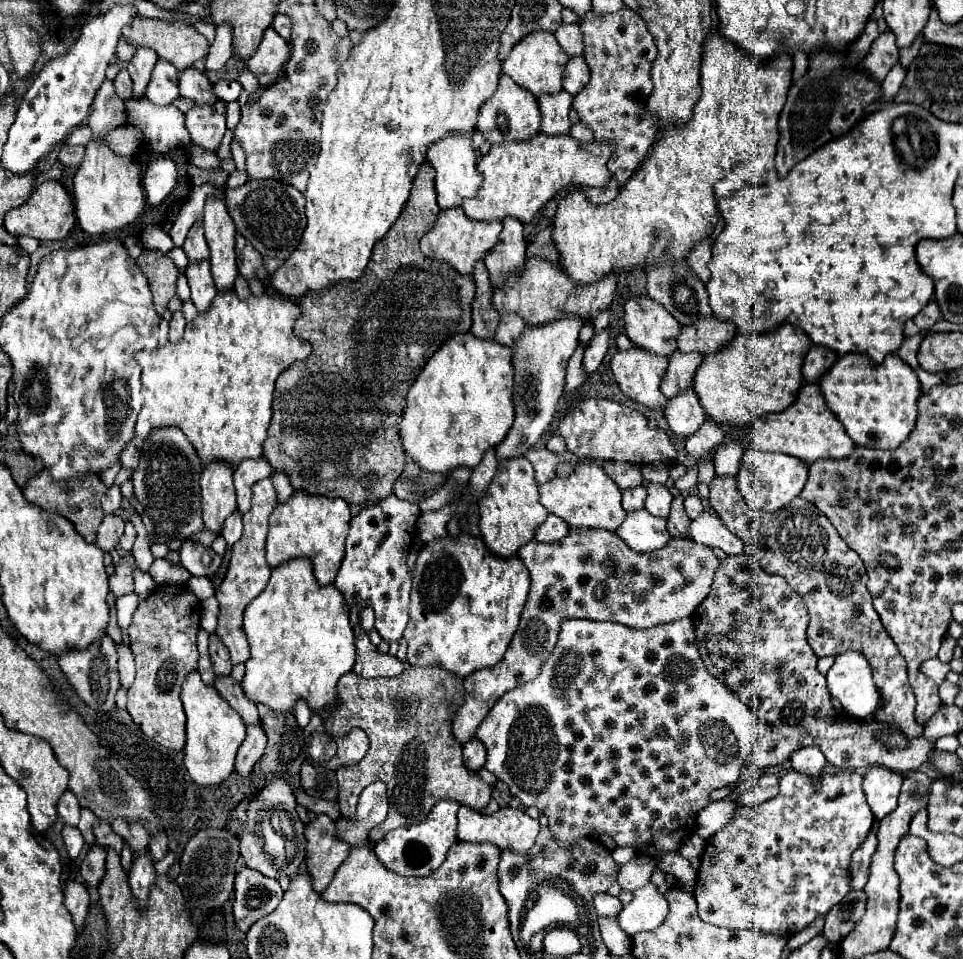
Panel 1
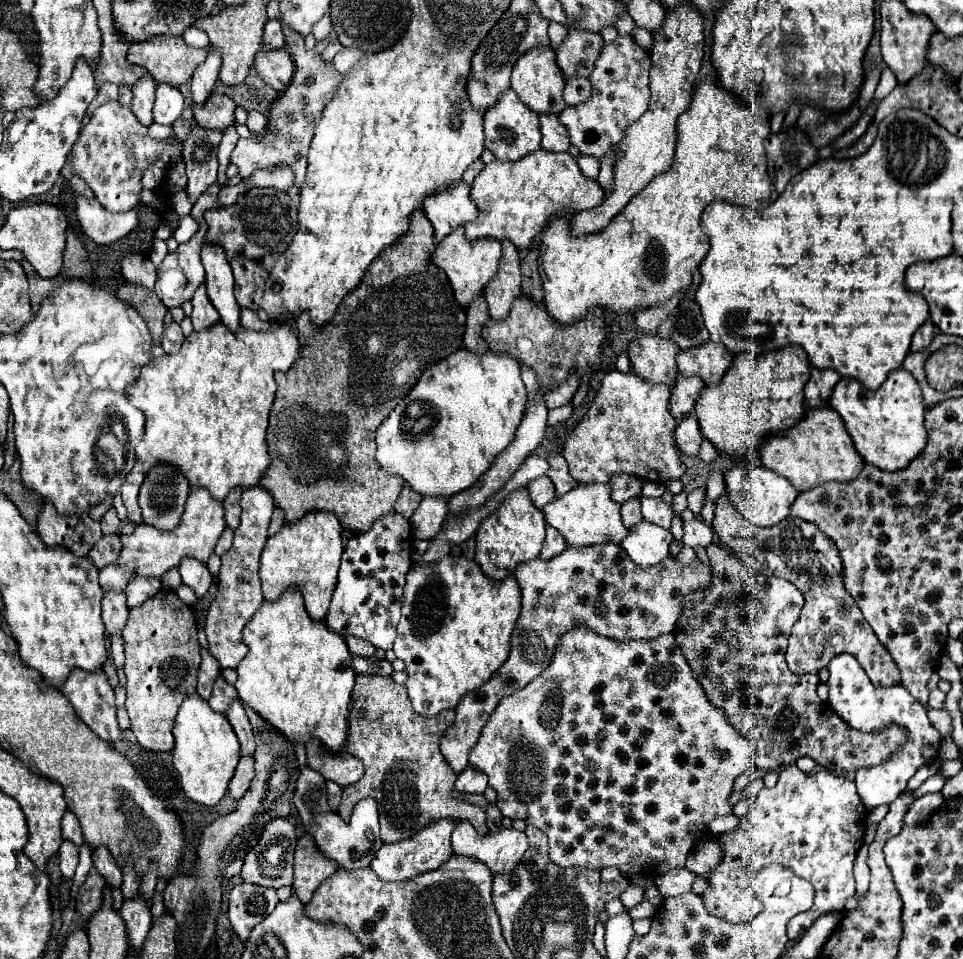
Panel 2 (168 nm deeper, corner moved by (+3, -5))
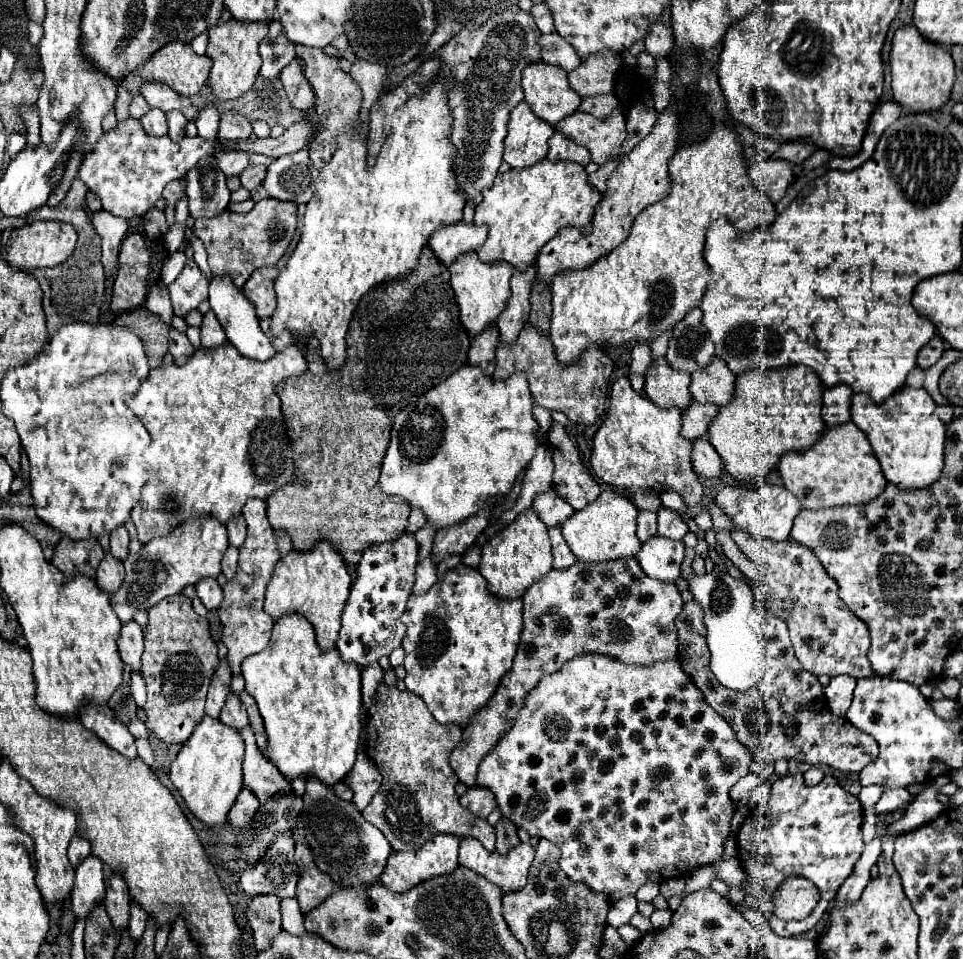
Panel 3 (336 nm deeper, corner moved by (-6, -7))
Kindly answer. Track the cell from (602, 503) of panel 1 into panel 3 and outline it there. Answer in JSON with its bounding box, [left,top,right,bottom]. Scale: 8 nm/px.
[560,492,640,562]

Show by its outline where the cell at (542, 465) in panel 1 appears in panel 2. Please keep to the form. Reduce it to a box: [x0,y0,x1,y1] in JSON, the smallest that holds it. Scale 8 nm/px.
[527,476,555,508]

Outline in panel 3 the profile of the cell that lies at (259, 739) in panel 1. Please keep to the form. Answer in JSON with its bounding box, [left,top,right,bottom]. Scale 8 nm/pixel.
[228,790,258,832]

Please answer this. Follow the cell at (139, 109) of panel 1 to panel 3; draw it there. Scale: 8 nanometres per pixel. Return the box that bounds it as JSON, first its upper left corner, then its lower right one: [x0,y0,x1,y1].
[164,182,184,227]

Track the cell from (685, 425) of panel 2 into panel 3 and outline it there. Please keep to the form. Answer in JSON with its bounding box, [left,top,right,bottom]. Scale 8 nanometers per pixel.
[692,438,722,478]

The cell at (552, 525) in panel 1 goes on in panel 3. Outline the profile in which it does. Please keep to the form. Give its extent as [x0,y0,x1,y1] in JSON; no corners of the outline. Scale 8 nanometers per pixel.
[548,528,576,570]

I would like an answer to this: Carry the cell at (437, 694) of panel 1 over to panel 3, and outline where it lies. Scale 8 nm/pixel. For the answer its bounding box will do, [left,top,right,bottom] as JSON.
[362,686,496,852]

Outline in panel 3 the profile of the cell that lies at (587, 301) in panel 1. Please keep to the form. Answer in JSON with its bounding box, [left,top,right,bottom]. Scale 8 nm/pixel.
[492,324,612,426]

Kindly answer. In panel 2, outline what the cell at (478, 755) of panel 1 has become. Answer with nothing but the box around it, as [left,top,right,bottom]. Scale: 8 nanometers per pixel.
[455,766,487,792]

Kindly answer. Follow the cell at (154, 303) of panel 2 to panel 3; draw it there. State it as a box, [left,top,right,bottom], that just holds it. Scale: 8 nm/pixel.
[114,308,168,368]

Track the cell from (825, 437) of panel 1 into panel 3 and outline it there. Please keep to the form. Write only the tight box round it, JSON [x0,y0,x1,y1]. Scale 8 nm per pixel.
[778,422,888,510]

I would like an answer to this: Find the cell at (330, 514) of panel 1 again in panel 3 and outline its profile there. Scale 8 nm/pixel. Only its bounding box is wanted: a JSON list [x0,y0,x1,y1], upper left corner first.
[264,542,352,652]

